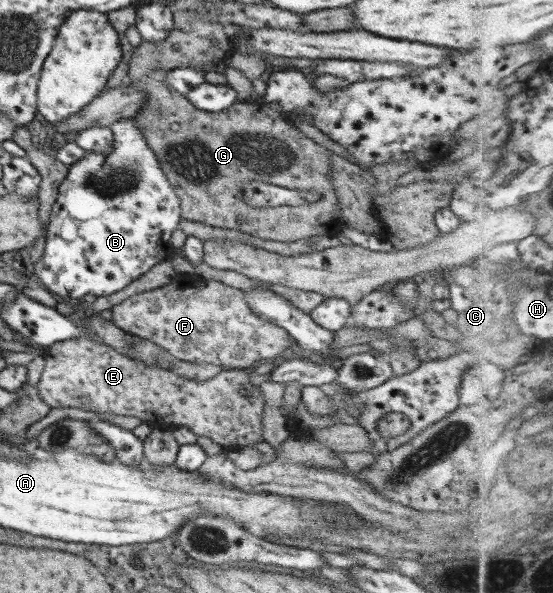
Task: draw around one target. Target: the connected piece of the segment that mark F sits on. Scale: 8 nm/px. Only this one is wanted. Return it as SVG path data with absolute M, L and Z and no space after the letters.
M176 273L169 284L159 288L143 291L132 295L111 309L110 321L114 326L133 334L139 338L146 339L162 350L169 352L176 359L190 363L205 365L213 363L228 369L252 369L255 364L270 361L278 355L284 354L286 350L296 347L294 339L278 325L262 319L256 315L245 299L245 291L237 289L224 283L205 279L198 283L198 277L186 277Z

